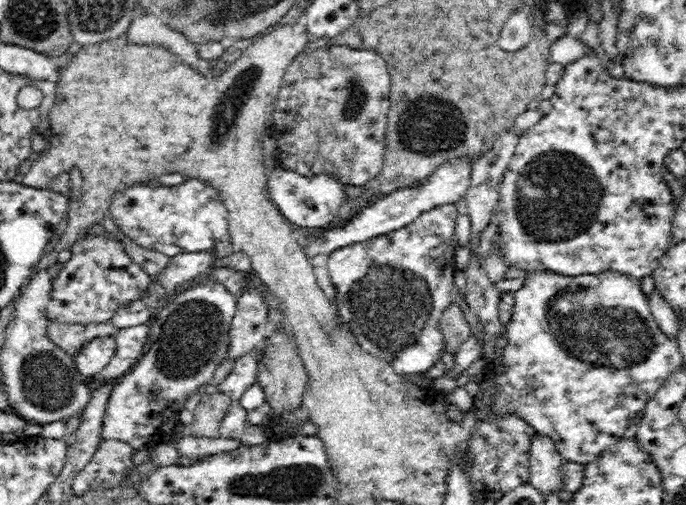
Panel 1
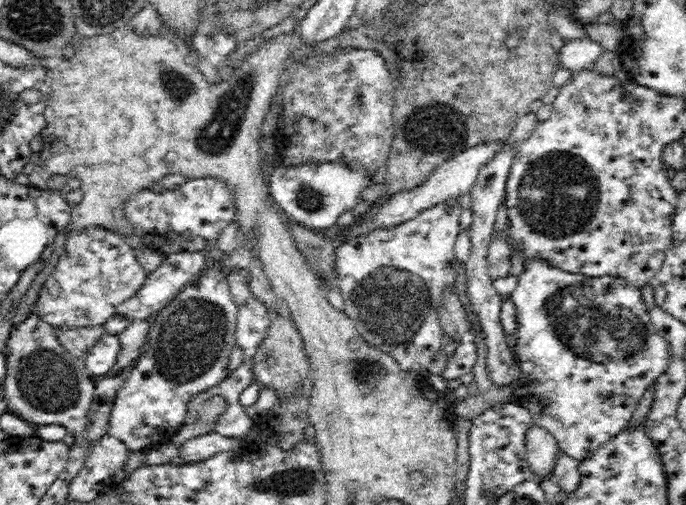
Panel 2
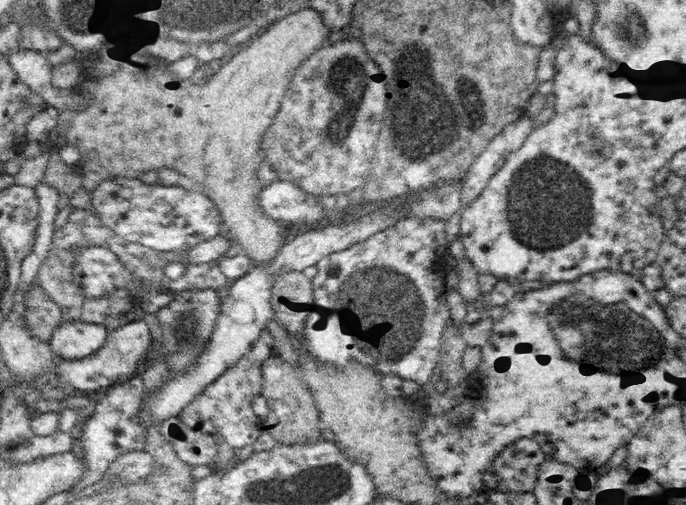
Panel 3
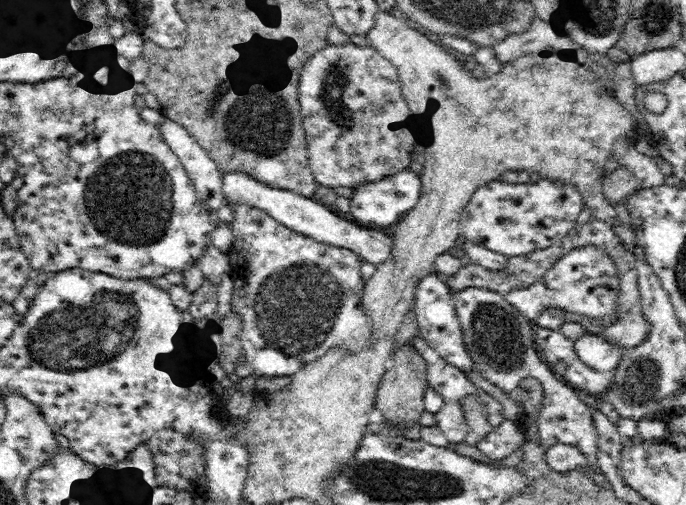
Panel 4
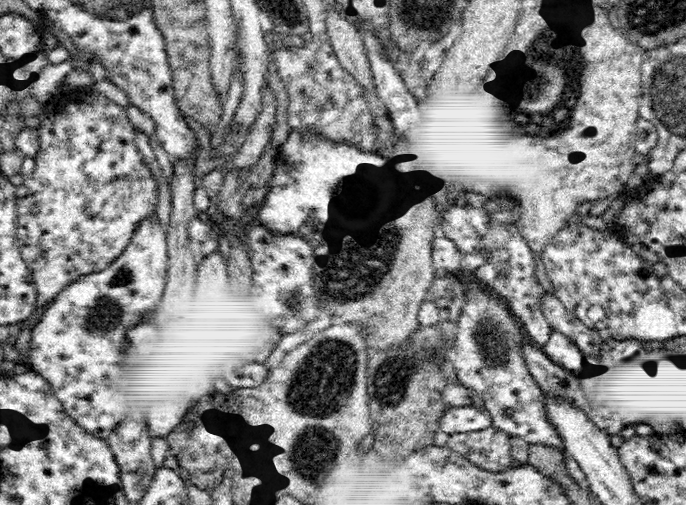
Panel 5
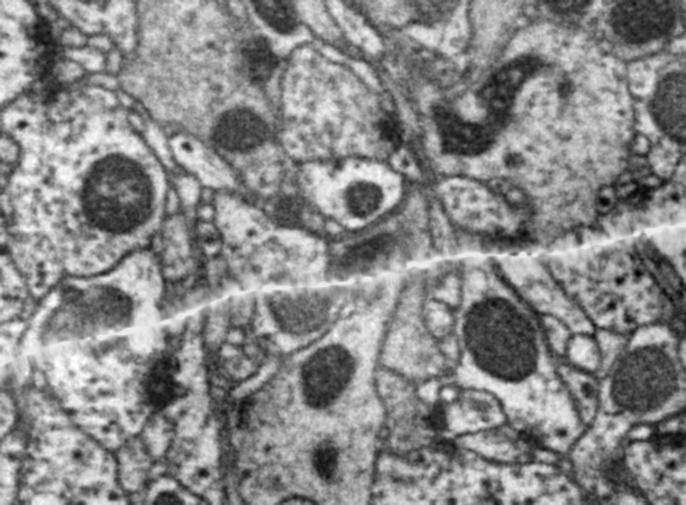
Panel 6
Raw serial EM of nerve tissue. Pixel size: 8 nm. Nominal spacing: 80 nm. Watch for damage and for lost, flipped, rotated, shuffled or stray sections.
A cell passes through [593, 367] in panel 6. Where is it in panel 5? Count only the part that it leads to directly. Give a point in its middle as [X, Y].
[562, 350]

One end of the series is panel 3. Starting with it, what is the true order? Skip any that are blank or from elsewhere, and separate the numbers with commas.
3, 4, 1, 2, 6, 5

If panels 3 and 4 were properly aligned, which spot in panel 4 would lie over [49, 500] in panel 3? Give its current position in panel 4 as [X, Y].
[640, 499]

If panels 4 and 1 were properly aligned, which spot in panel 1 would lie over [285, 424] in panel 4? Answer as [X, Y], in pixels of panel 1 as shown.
[400, 424]

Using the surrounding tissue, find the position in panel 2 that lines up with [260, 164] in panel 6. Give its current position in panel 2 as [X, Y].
[417, 162]

